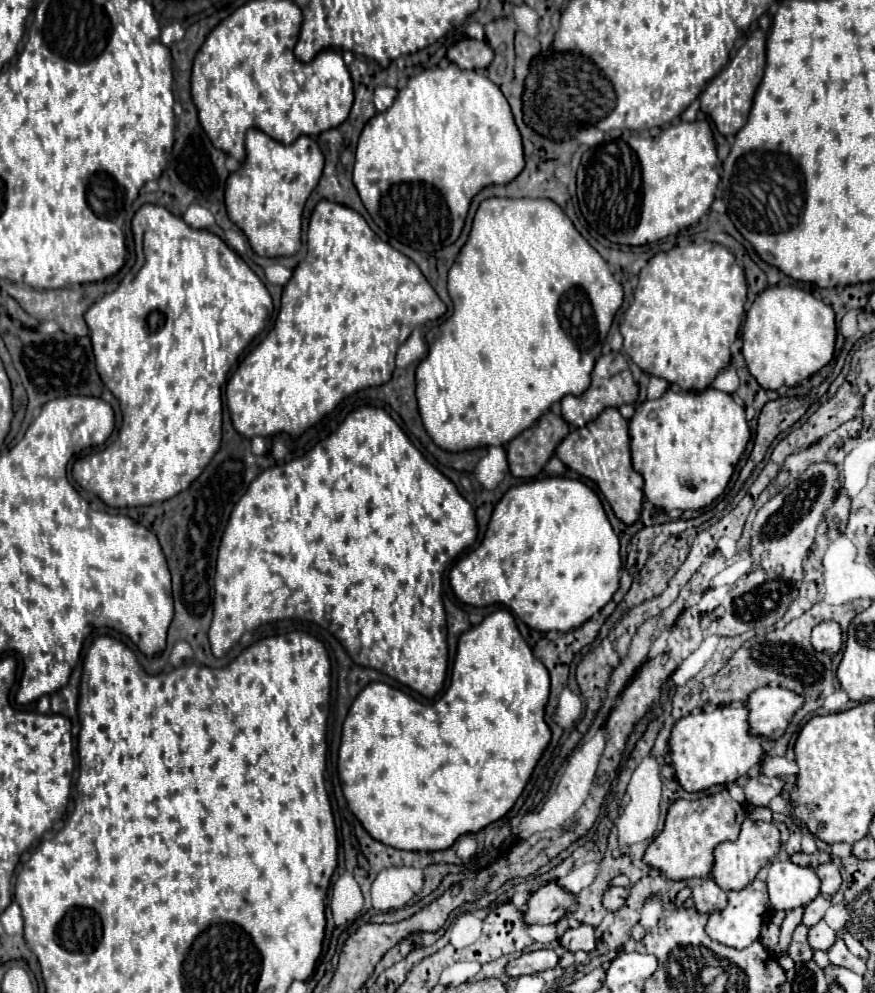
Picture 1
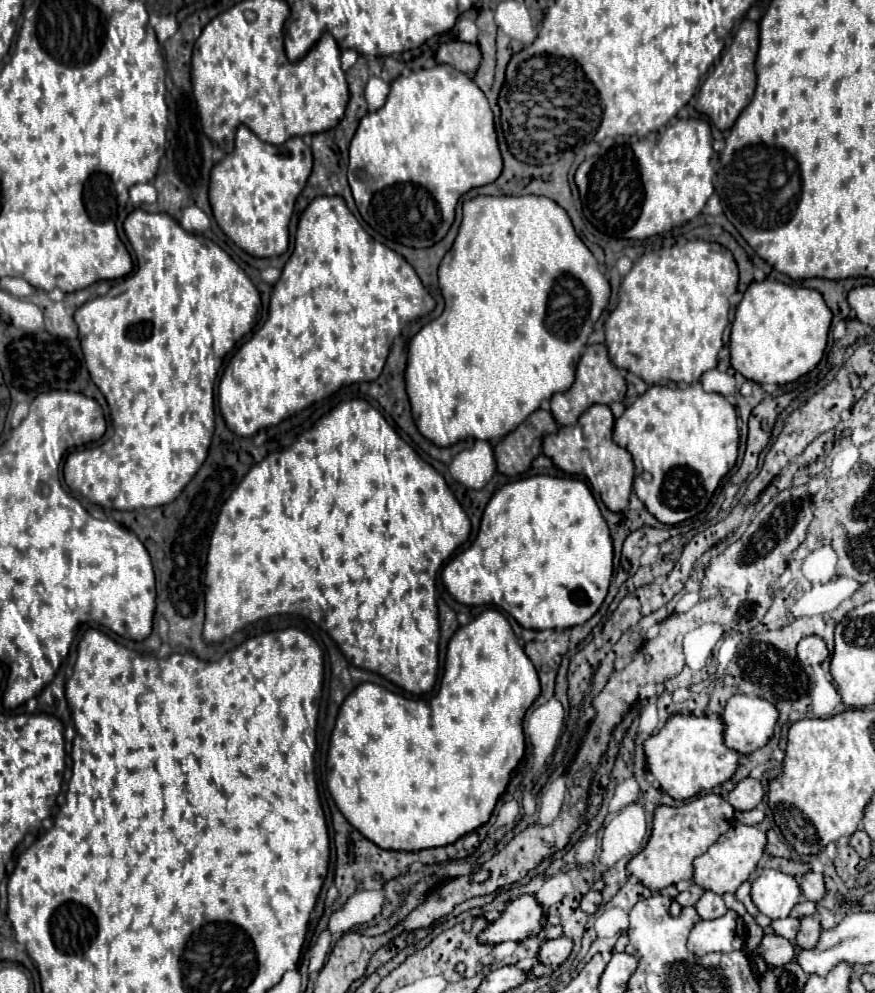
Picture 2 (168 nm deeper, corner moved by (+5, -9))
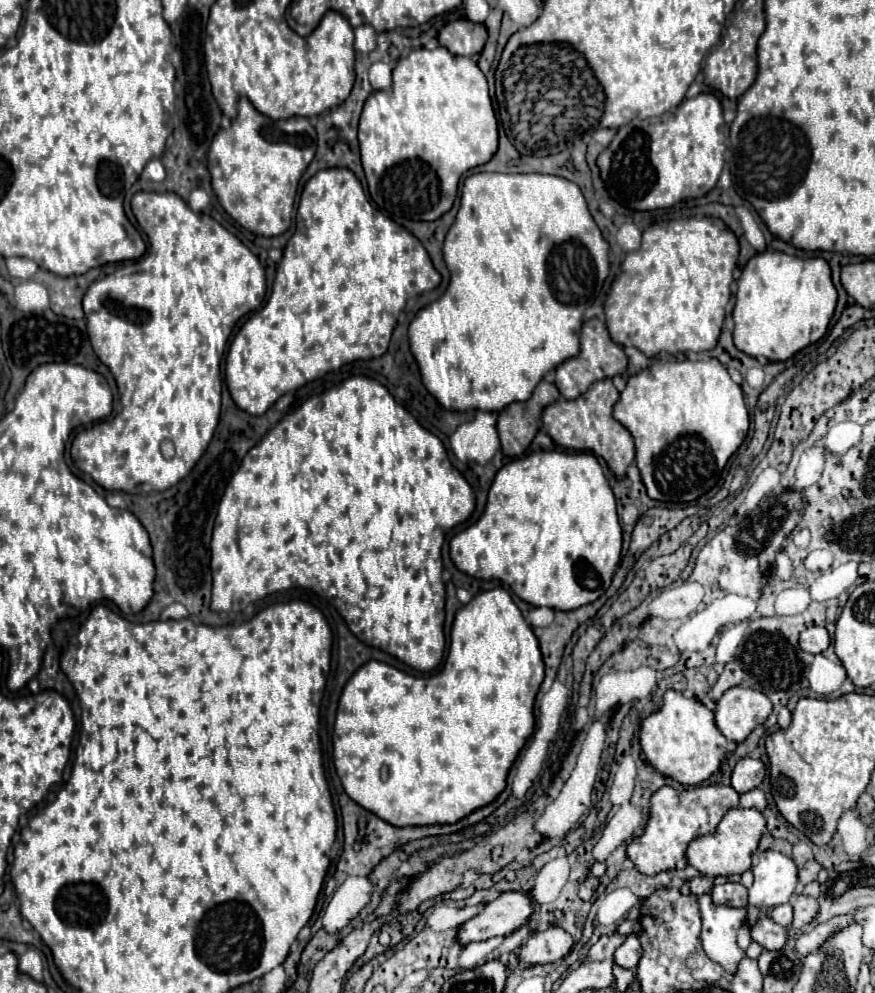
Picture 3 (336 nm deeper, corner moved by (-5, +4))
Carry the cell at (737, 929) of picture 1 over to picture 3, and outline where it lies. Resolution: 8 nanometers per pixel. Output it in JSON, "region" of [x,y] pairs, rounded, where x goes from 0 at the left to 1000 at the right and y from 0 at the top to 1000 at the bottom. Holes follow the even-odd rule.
{"region":[[[813,901],[799,903],[799,917],[803,925],[801,948],[806,960],[838,982],[845,968],[851,964],[851,958],[842,954],[842,938],[849,932],[854,917],[817,911]]]}

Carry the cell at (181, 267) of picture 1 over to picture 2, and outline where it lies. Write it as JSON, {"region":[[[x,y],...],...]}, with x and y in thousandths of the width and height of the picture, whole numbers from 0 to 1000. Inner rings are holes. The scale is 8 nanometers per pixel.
{"region":[[[152,211],[141,230],[145,240],[163,240],[157,272],[122,298],[97,304],[86,314],[99,373],[122,403],[131,435],[118,448],[79,457],[72,481],[81,493],[90,493],[106,508],[159,514],[198,506],[234,465],[246,433],[246,381],[257,359],[291,330],[298,300],[285,278],[246,244],[216,236],[193,216]]]}

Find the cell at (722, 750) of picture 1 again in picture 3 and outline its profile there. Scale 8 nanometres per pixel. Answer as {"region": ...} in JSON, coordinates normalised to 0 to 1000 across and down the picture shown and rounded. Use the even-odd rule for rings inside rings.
{"region":[[[762,694],[758,698],[758,710],[753,716],[733,726],[730,748],[737,766],[778,791],[799,791],[808,787],[817,776],[822,776],[824,764],[833,758],[831,744],[822,738],[815,724],[815,716],[810,716],[797,704],[785,704],[778,698]]]}

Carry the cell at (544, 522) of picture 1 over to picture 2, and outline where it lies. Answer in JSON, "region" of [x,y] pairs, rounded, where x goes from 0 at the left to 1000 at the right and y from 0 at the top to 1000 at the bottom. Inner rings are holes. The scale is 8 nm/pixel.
{"region":[[[607,479],[607,481],[598,481],[584,487],[577,487],[573,493],[566,495],[566,499],[559,504],[554,516],[552,516],[552,524],[550,524],[550,532],[547,538],[543,542],[543,546],[525,556],[518,564],[511,566],[511,570],[506,572],[506,580],[509,580],[509,590],[513,594],[513,598],[531,608],[531,610],[554,610],[554,608],[566,608],[570,610],[573,606],[582,606],[586,608],[586,622],[605,634],[643,634],[643,632],[655,632],[662,628],[669,628],[689,608],[694,594],[696,594],[696,586],[698,586],[698,578],[701,578],[701,546],[696,540],[696,532],[694,526],[687,520],[687,514],[675,497],[675,493],[671,491],[669,485],[659,483],[659,481],[632,481],[632,479]]]}

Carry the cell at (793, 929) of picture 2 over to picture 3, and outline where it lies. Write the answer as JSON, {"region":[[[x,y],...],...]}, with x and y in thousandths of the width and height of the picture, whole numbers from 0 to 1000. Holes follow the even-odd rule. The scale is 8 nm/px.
{"region":[[[902,909],[888,911],[888,913],[883,913],[883,917],[881,917],[881,925],[883,925],[888,932],[893,932],[893,934],[902,934],[902,932],[904,932],[904,923],[906,923],[906,915],[904,915]]]}

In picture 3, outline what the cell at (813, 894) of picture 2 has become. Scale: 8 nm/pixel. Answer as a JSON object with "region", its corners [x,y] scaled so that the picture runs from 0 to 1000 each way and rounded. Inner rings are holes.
{"region":[[[931,865],[922,867],[920,871],[915,871],[915,873],[913,873],[913,887],[915,887],[918,891],[922,891],[922,889],[931,887],[931,885],[934,885],[936,875],[938,875],[938,871],[936,871]]]}

